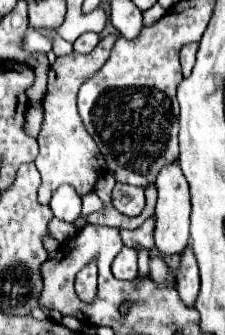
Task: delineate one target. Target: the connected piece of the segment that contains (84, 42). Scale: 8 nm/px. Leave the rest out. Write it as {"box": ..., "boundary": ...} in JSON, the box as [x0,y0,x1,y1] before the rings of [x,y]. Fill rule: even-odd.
{"box":[75,32,99,54],"boundary":[[[87,32],[87,34],[83,34],[83,36],[79,36],[79,40],[75,40],[75,52],[79,52],[79,54],[89,54],[97,44],[99,44],[99,34],[95,34],[95,32]]]}

